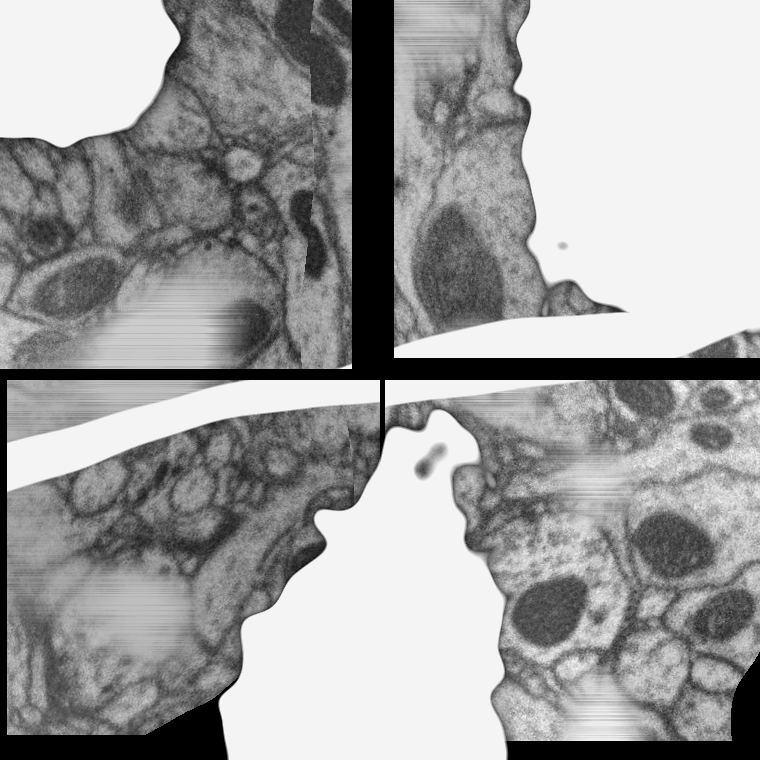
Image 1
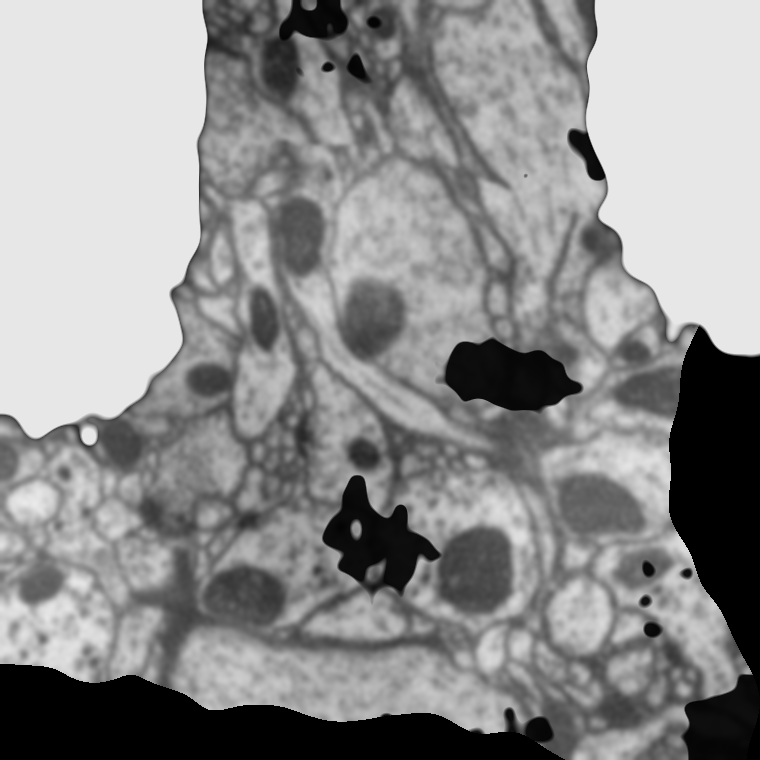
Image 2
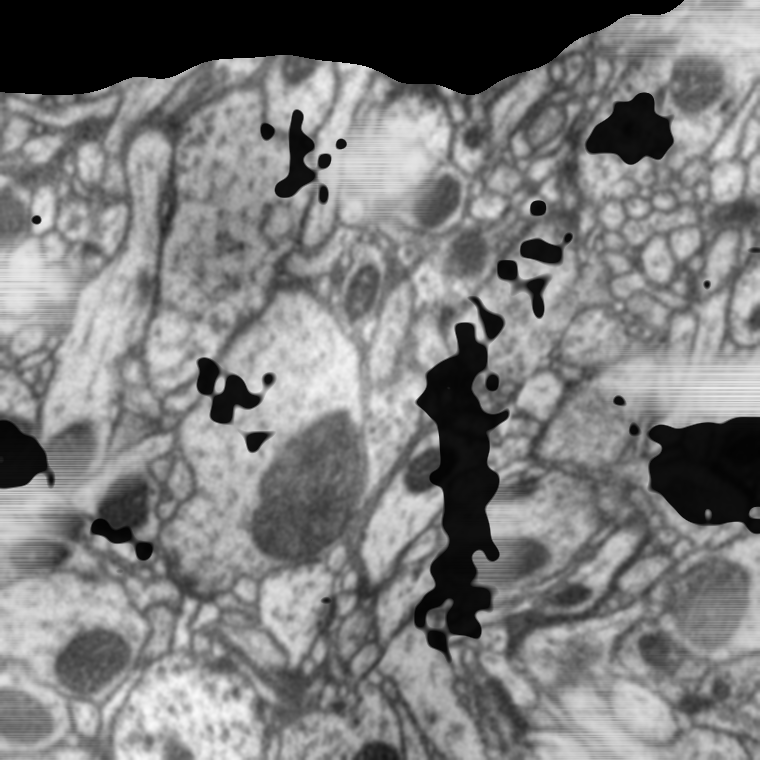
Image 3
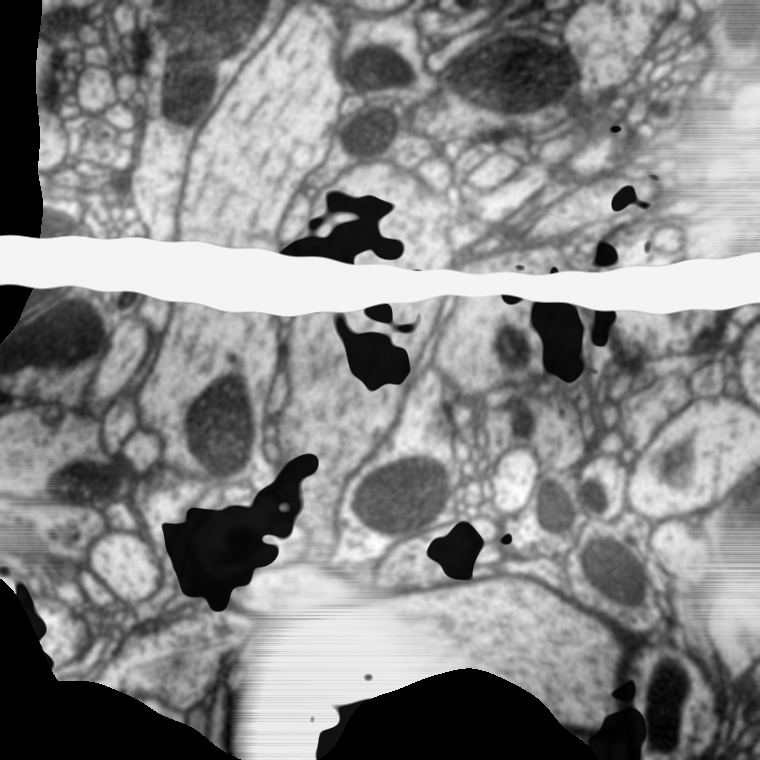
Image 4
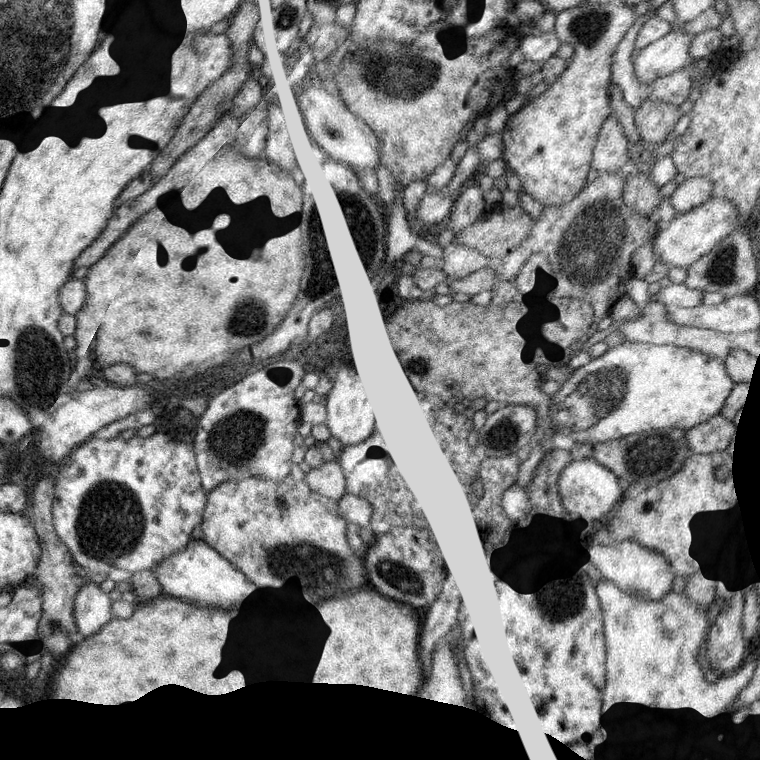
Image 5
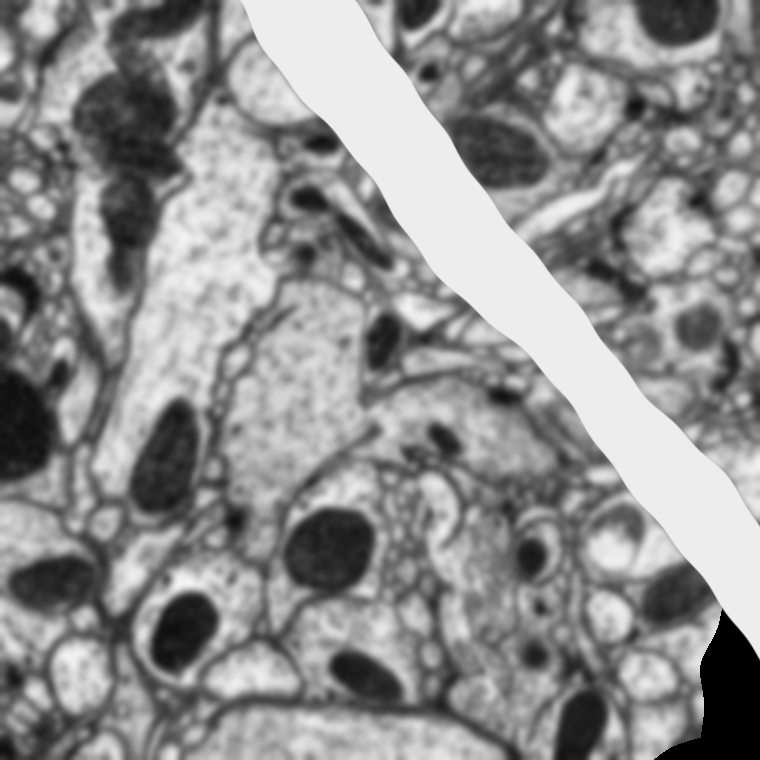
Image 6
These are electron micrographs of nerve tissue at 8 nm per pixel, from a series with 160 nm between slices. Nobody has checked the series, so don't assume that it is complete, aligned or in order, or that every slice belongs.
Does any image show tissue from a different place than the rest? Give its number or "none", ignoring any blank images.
none

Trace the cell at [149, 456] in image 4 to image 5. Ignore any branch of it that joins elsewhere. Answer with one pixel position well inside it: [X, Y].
[9, 420]

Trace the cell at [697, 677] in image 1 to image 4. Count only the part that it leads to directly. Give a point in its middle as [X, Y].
[96, 591]

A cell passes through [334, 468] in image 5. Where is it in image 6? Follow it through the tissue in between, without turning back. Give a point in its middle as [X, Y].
[418, 615]

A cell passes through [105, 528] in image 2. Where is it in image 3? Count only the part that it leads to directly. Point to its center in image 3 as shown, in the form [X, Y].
[519, 690]

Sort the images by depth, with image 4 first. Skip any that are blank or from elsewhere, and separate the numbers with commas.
4, 6, 5, 2, 1, 3

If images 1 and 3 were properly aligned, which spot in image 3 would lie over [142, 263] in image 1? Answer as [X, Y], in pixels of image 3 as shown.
[614, 486]

